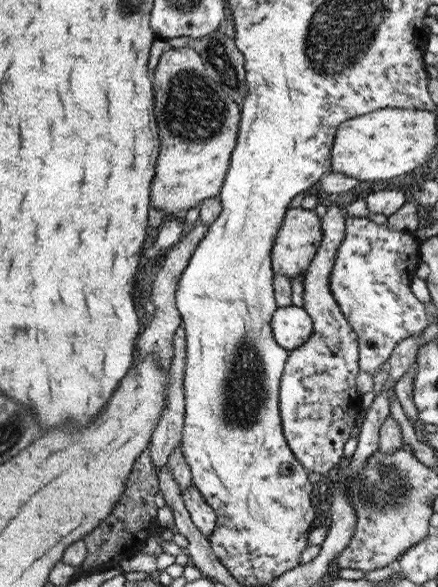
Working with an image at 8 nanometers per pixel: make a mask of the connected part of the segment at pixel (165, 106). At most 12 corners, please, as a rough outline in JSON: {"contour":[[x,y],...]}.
{"contour":[[197,52],[153,74],[161,150],[151,205],[219,195],[240,106]]}

